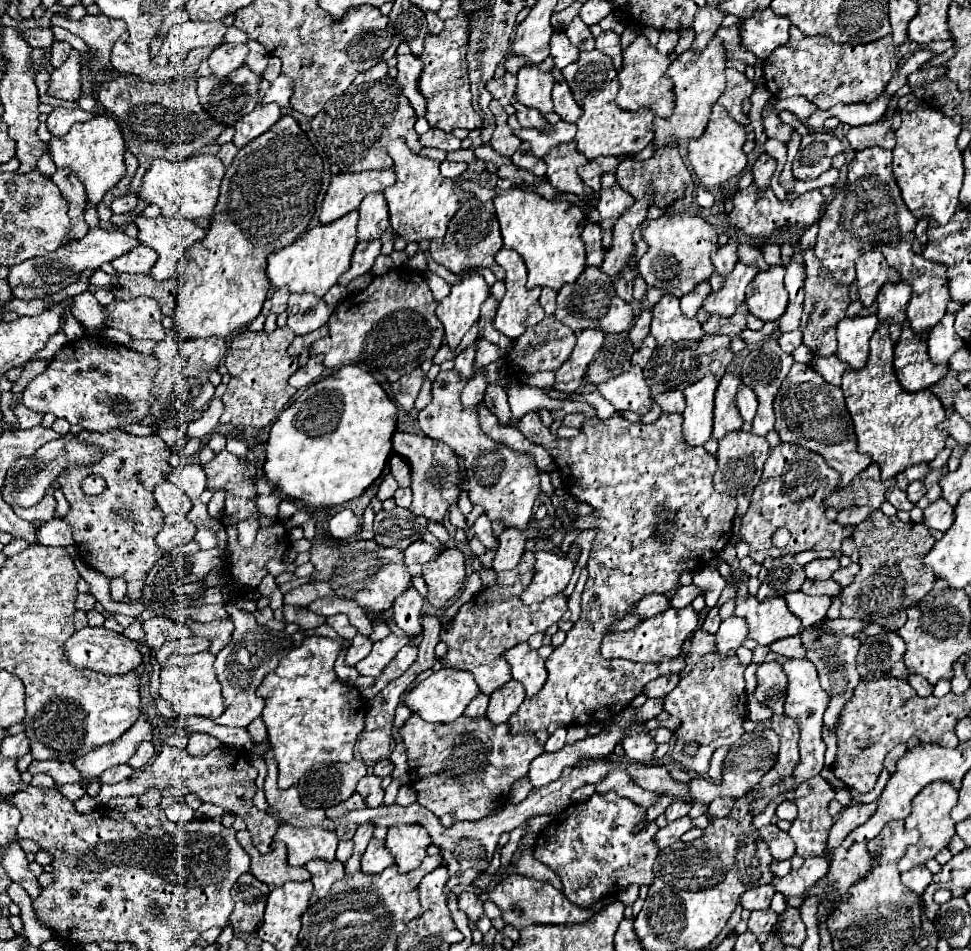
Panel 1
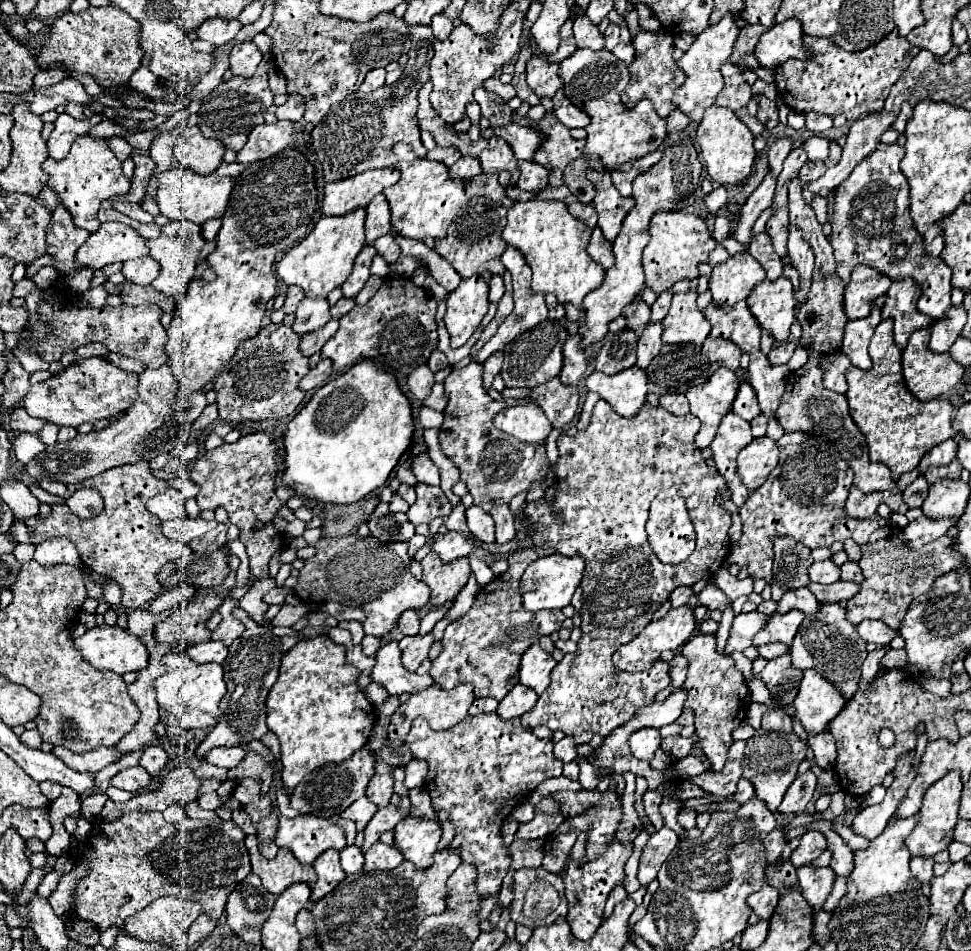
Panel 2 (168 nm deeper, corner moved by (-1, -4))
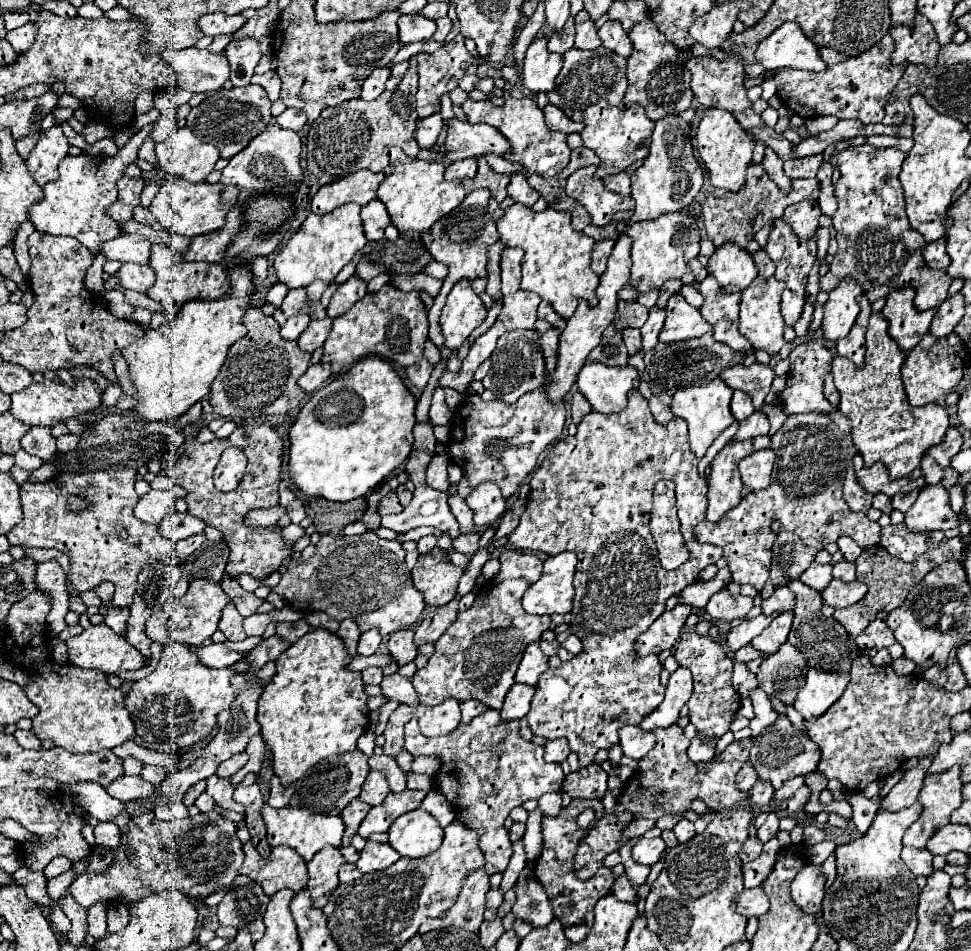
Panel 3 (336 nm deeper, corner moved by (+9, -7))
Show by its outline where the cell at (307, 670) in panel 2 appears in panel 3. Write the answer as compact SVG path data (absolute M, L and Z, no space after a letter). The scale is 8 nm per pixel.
M317 627L305 633L275 661L277 673L259 697L257 721L261 725L261 735L273 753L273 771L283 785L291 785L293 781L301 779L309 767L313 767L315 763L319 763L329 755L353 751L357 747L359 735L365 733L369 725L369 709L367 709L369 695L363 689L361 673L347 669L349 661L351 657L347 655L341 637L327 631L325 627Z

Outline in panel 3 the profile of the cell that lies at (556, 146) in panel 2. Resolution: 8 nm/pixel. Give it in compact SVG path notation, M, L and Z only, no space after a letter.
M471 97L461 105L469 123L487 123L499 129L499 133L509 141L509 151L503 153L507 161L521 163L525 169L541 175L541 177L555 177L565 169L569 163L571 149L567 145L567 135L551 131L543 121L543 111L537 107L533 97L521 97L521 99L505 99L501 107L493 107L489 101L473 101Z

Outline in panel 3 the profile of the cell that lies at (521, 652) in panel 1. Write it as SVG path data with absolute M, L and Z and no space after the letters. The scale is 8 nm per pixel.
M529 643L523 655L523 661L517 669L515 681L525 685L537 685L539 675L549 669L549 657L539 649L539 643Z

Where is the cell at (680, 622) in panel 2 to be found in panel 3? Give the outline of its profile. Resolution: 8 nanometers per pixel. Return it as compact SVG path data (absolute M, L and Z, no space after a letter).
M679 603L675 609L665 611L635 643L635 653L645 657L649 653L661 653L663 649L673 649L677 643L685 619L691 615L691 605Z

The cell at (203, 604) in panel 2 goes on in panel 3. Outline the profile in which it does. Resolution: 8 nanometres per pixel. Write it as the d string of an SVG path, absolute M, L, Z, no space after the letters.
M191 577L187 593L179 599L167 601L159 613L149 617L149 621L145 623L145 633L151 641L163 643L163 645L167 641L181 641L187 645L201 647L203 641L209 639L217 631L221 613L229 601L231 599L223 593L219 583L209 581L209 579L201 579L201 577Z

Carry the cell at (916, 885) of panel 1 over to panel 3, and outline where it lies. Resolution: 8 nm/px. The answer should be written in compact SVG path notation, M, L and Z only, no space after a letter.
M905 847L901 853L905 865L911 869L911 873L915 875L931 875L933 873L933 855L927 849L913 849L913 847Z

